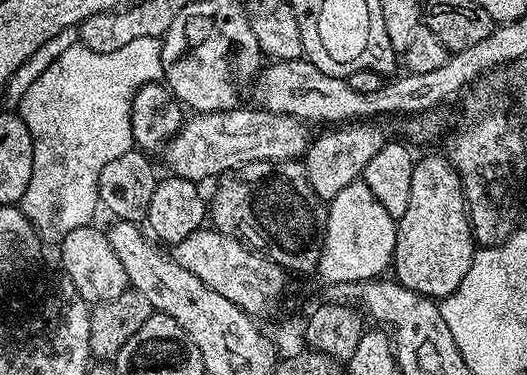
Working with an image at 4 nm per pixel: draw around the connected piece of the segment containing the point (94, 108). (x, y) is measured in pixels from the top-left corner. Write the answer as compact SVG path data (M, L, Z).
M158 37L133 39L133 43L125 43L125 47L117 47L117 51L109 51L108 53L91 51L89 47L76 43L73 47L68 47L58 59L53 59L53 63L49 63L49 68L37 78L37 83L33 83L33 87L29 87L29 91L25 91L23 100L18 102L17 112L29 127L33 139L33 175L29 179L29 187L25 187L21 208L25 216L30 219L40 242L52 241L52 243L58 243L65 239L65 235L69 235L69 231L77 231L77 227L90 225L96 220L95 212L100 212L101 209L99 180L101 179L101 171L105 168L105 163L117 159L117 155L125 155L135 145L133 123L131 122L131 101L135 98L141 86L156 84L162 77L163 42Z

